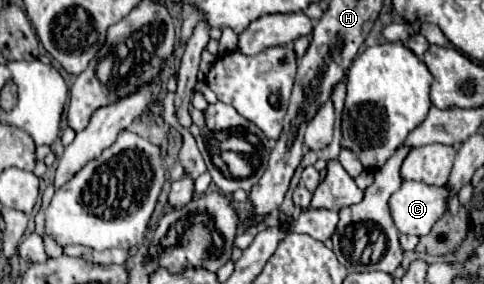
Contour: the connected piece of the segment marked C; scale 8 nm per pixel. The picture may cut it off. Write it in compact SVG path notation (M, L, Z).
M406 181L392 193L388 207L398 233L428 235L432 225L446 211L448 191L444 187L430 187L416 181Z

